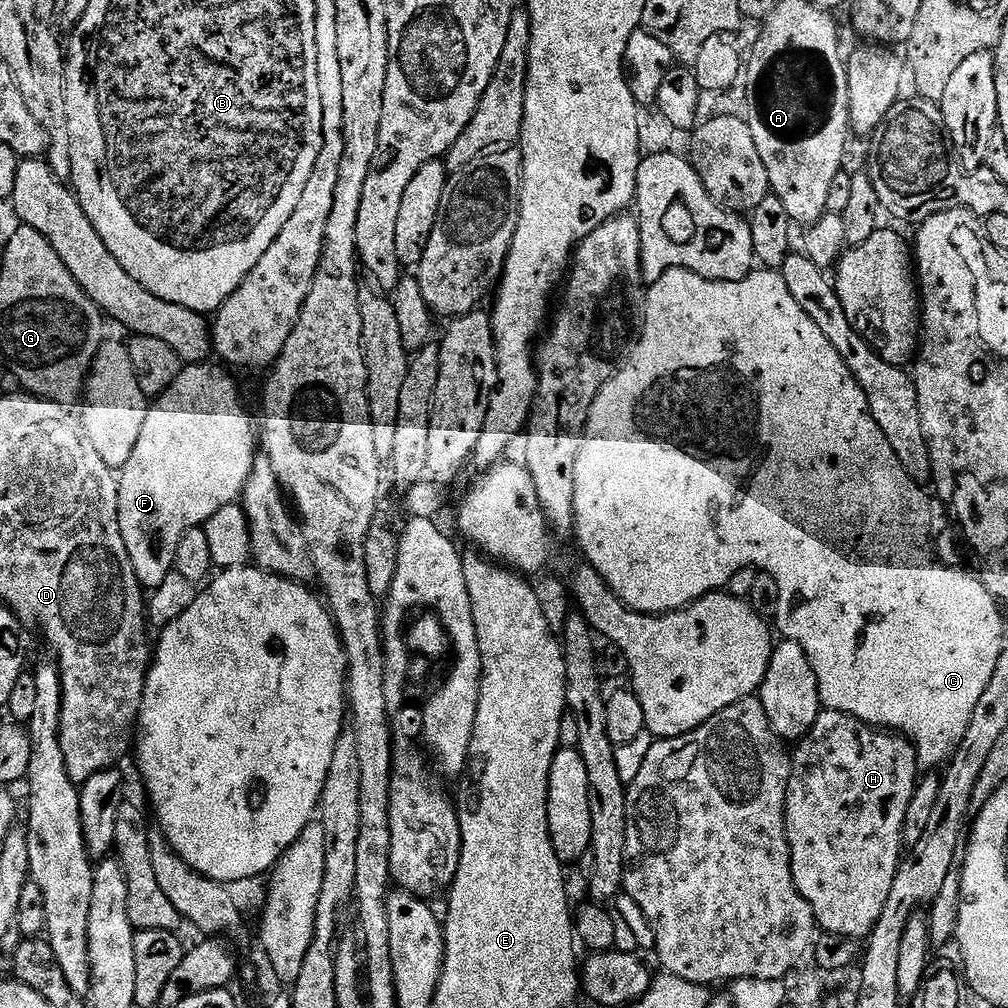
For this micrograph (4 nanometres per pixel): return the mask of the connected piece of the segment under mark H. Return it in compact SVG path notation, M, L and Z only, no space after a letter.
M824 710L812 729L795 745L796 753L791 753L792 769L784 790L782 832L788 842L792 887L808 905L815 923L820 923L832 936L853 936L863 941L872 933L886 906L901 855L900 831L912 804L918 773L915 749L906 744L904 748L903 743L905 741L895 735L861 727L843 712Z

